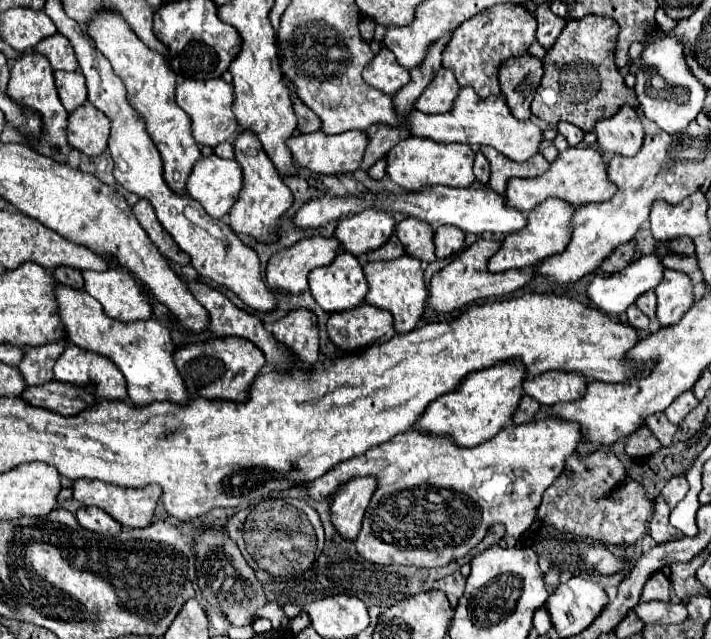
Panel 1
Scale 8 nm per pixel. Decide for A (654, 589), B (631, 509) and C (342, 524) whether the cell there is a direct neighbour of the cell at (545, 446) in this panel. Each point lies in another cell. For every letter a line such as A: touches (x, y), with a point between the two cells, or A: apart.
A: apart
B: touches (550, 484)
C: touches (369, 501)

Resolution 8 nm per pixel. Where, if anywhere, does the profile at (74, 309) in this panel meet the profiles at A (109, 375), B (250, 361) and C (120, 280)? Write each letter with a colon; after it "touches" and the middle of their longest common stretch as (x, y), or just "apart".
A: touches (108, 359)
B: touches (180, 373)
C: touches (108, 315)

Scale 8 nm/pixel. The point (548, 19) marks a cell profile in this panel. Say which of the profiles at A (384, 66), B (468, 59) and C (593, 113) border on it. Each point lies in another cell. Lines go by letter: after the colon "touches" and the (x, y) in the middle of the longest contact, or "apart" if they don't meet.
A: apart
B: touches (536, 26)
C: touches (557, 37)

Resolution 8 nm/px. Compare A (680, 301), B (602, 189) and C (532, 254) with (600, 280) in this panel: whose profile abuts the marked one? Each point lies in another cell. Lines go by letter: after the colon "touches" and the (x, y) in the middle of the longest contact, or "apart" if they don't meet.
A: touches (662, 279)
B: apart
C: apart

